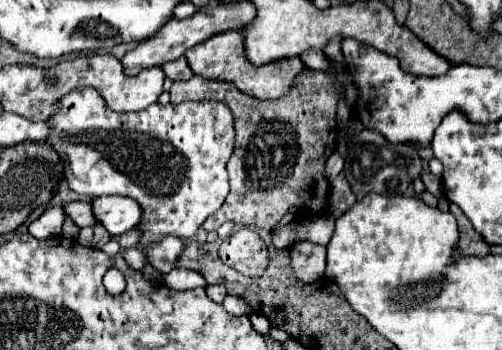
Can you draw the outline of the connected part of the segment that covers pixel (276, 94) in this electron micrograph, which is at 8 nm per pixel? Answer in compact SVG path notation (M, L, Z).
M228 31L220 33L216 37L210 37L208 41L192 47L186 53L188 65L194 71L194 75L200 75L204 79L222 79L222 81L234 81L240 91L256 97L256 99L280 99L292 89L296 77L304 71L304 63L300 57L292 57L290 61L274 61L272 65L256 67L248 61L244 51L244 35L242 31Z

